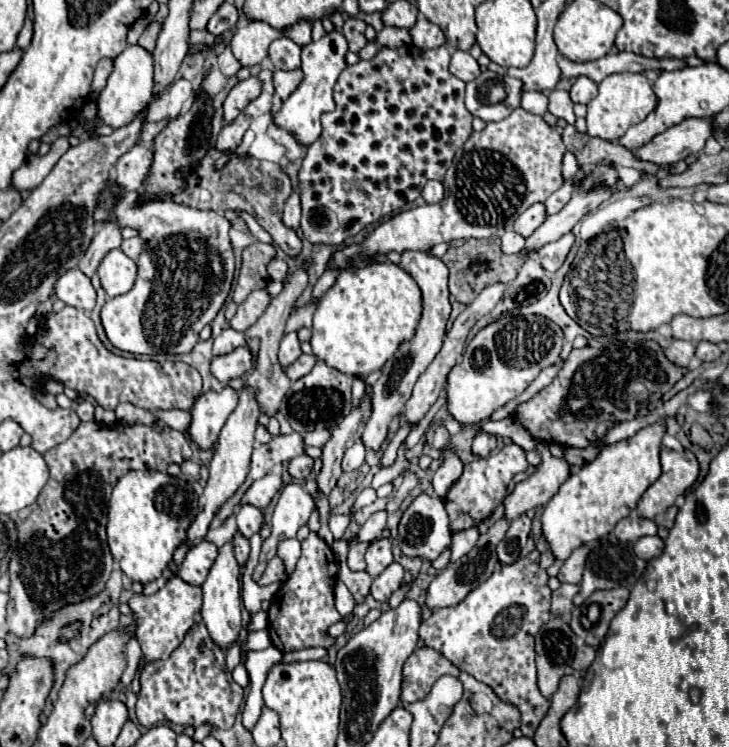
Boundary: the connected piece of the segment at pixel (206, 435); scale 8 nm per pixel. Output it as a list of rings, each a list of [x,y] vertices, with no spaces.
[[[225,385],[221,391],[209,389],[195,401],[195,407],[191,409],[193,423],[189,433],[197,447],[209,449],[217,441],[219,431],[225,425],[229,413],[235,409],[237,401],[239,393],[229,385]]]

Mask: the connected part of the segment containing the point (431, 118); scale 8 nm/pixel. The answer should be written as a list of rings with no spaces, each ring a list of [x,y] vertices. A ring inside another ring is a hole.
[[[403,45],[403,47],[397,47],[397,49],[389,49],[389,47],[381,47],[377,51],[377,55],[369,61],[359,61],[357,65],[349,65],[347,69],[343,69],[343,73],[339,75],[339,81],[335,83],[335,89],[333,89],[333,101],[335,101],[335,111],[331,113],[323,113],[323,131],[319,135],[319,139],[309,145],[307,149],[307,155],[303,159],[303,165],[299,169],[299,187],[297,187],[297,193],[301,197],[301,209],[303,209],[303,217],[301,217],[301,231],[303,231],[303,237],[309,241],[309,243],[323,243],[323,245],[331,245],[331,247],[337,247],[341,245],[345,239],[357,235],[365,225],[369,223],[375,223],[379,221],[381,217],[385,215],[391,215],[393,211],[399,211],[401,207],[413,203],[421,191],[423,191],[423,185],[429,181],[429,179],[443,179],[445,171],[449,169],[453,157],[455,157],[455,151],[467,141],[467,137],[473,133],[471,129],[471,121],[473,121],[473,115],[465,109],[465,103],[463,103],[463,97],[465,97],[465,83],[461,79],[457,79],[455,75],[449,73],[449,59],[451,59],[451,53],[445,45],[437,47],[437,49],[429,49],[429,51],[421,51],[421,49],[415,49],[415,45]]]

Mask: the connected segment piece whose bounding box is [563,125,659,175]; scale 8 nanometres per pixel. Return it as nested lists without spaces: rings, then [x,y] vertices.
[[[567,125],[563,129],[563,143],[567,147],[567,151],[571,151],[577,157],[577,163],[581,167],[593,167],[601,161],[613,163],[615,167],[633,167],[637,171],[645,171],[645,173],[657,173],[657,165],[647,163],[647,161],[639,161],[633,157],[633,153],[629,153],[629,149],[621,147],[621,145],[613,145],[605,139],[599,137],[591,137],[587,133],[579,133],[573,125]]]

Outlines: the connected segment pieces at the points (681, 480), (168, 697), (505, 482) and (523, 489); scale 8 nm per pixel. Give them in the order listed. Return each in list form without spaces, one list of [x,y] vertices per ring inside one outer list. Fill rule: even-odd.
[[[663,449],[661,451],[661,465],[663,465],[663,473],[661,477],[643,493],[639,505],[637,505],[637,515],[639,517],[645,517],[645,519],[655,519],[659,513],[665,513],[679,495],[683,495],[699,477],[699,463],[695,459],[695,455],[691,451],[669,451],[669,449]]]
[[[195,623],[169,659],[151,661],[141,673],[141,691],[137,695],[139,723],[147,728],[161,723],[199,727],[201,723],[209,721],[219,729],[231,729],[243,701],[243,689],[231,679],[223,653],[211,641],[207,627],[203,623]]]
[[[515,443],[505,445],[497,455],[493,453],[487,459],[477,459],[477,461],[467,463],[463,475],[455,481],[455,485],[445,495],[445,507],[449,513],[449,521],[451,521],[451,531],[455,533],[455,531],[475,527],[485,517],[489,517],[501,505],[511,479],[517,473],[525,471],[527,467],[529,467],[529,463],[525,459],[525,451]]]
[[[537,441],[537,451],[541,455],[541,465],[537,467],[537,471],[525,481],[517,483],[515,489],[503,501],[503,517],[507,517],[507,521],[517,519],[529,509],[545,505],[569,477],[567,461],[551,457],[547,443]]]

